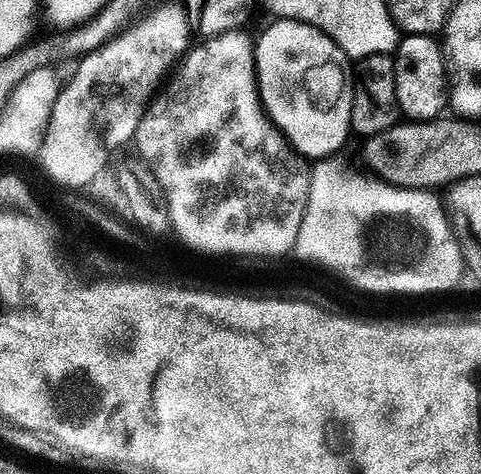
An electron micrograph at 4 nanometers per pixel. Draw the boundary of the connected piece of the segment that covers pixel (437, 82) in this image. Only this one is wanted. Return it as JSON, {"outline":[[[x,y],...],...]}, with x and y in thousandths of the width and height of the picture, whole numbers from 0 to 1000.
{"outline":[[[838,72],[817,120],[817,169],[825,175],[832,243],[859,257],[892,257],[915,247],[933,224],[929,124],[921,120],[915,82],[894,72]]]}

